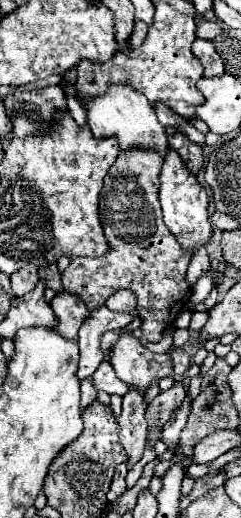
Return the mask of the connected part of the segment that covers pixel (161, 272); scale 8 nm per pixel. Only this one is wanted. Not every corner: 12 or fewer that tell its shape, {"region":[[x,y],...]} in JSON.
{"region":[[121,151],[99,219],[111,251],[71,259],[63,289],[95,309],[137,295],[161,341],[191,295],[165,227],[157,151]]}

